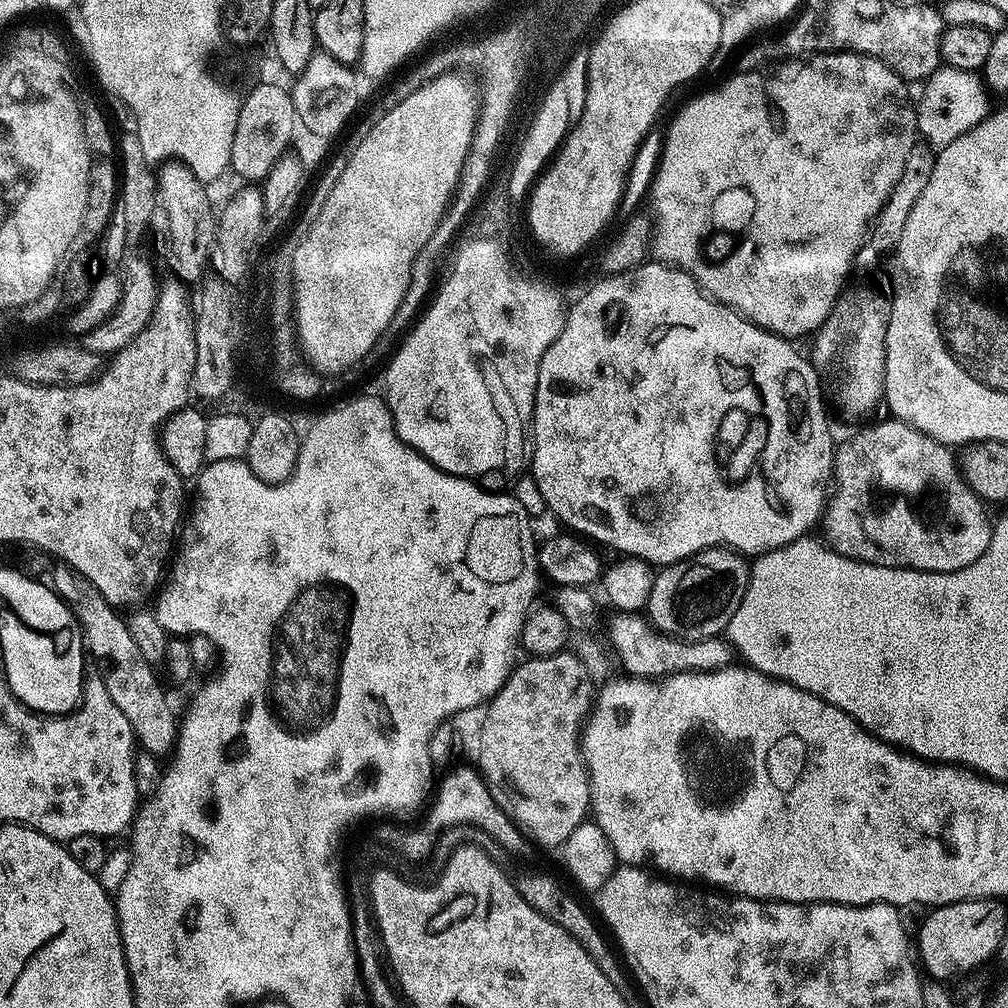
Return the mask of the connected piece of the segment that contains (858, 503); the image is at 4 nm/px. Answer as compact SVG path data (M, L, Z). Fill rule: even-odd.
M887 419L835 445L834 487L822 513L823 539L828 547L851 560L923 572L953 572L978 562L990 546L993 521L988 520L985 501L960 475L953 449L910 427L905 420Z

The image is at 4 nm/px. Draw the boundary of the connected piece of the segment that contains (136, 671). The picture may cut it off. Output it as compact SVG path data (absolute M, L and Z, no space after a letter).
M67 566L56 567L60 568L53 570L50 587L63 599L79 622L87 655L96 659L93 660L94 667L100 672L102 682L106 682L106 691L110 698L114 698L114 706L126 714L126 722L130 722L135 743L152 756L167 757L178 735L178 716L168 709L168 700L152 673L155 672L153 665L148 663L142 650L138 650L134 638L130 638L127 619L108 604L106 598L102 598L100 591L89 580L74 575Z

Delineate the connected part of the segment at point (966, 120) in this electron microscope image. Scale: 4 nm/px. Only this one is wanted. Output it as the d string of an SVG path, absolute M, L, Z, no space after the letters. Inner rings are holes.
M941 66L923 81L922 88L924 93L921 94L920 100L918 96L918 103L915 105L916 131L923 139L925 136L929 140L925 141L933 149L946 147L950 142L954 142L954 138L978 126L978 122L988 117L990 89L977 73Z

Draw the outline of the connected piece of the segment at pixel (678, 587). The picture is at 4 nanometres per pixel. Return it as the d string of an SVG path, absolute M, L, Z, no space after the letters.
M727 546L703 548L701 552L695 552L693 556L687 556L676 564L665 564L655 573L656 581L650 590L646 609L647 619L660 632L676 636L679 640L710 640L719 637L727 629L730 618L734 618L734 610L738 610L746 594L749 571L749 561Z

